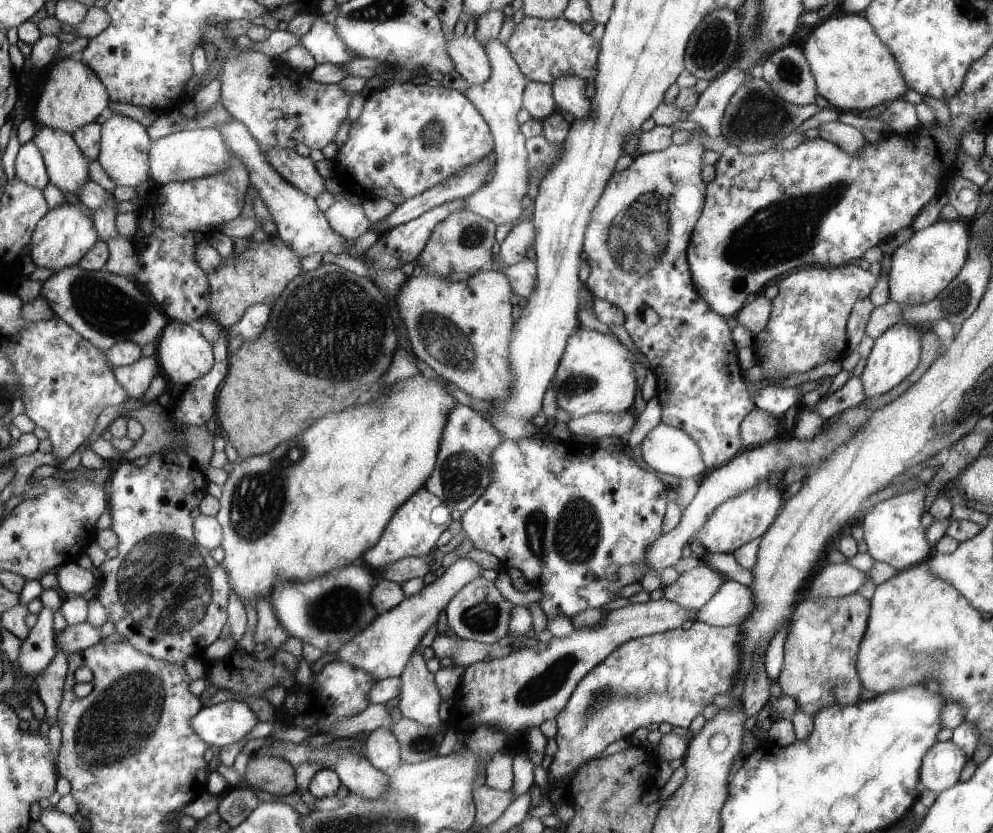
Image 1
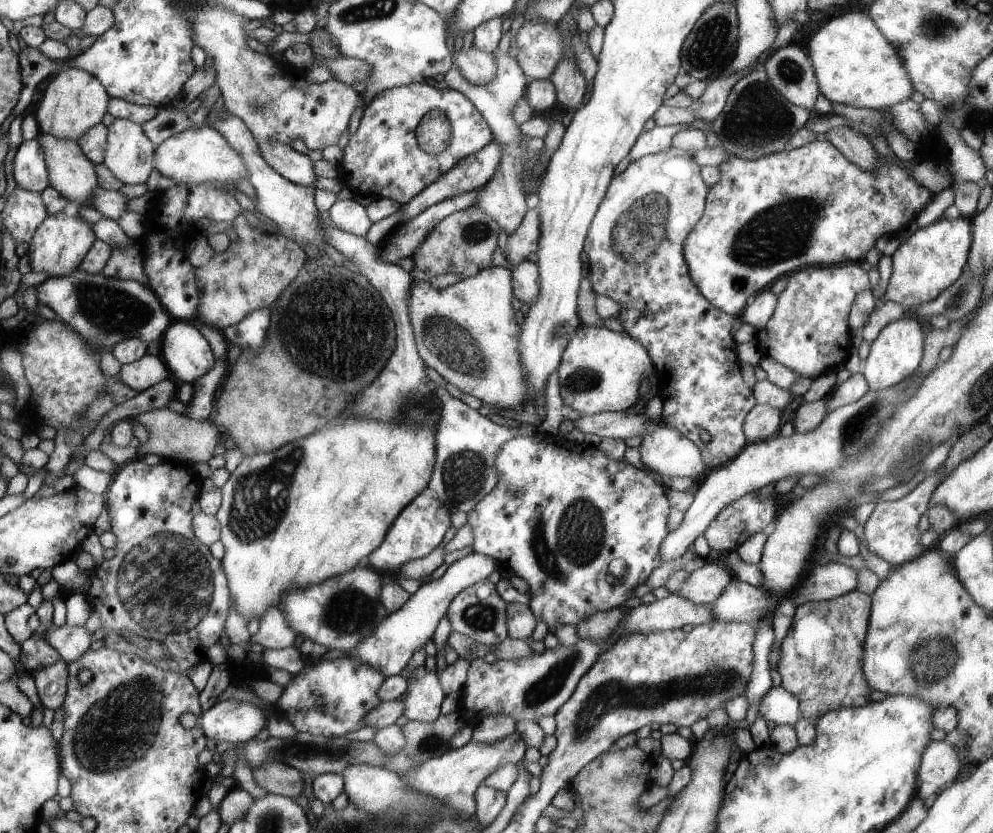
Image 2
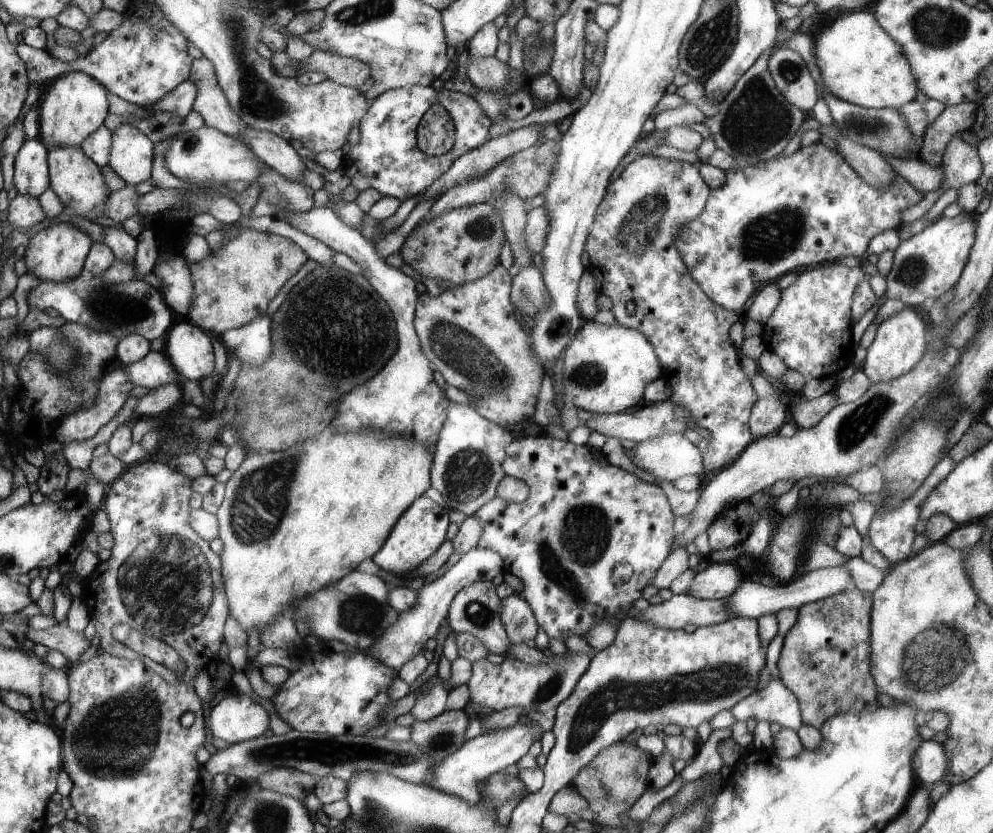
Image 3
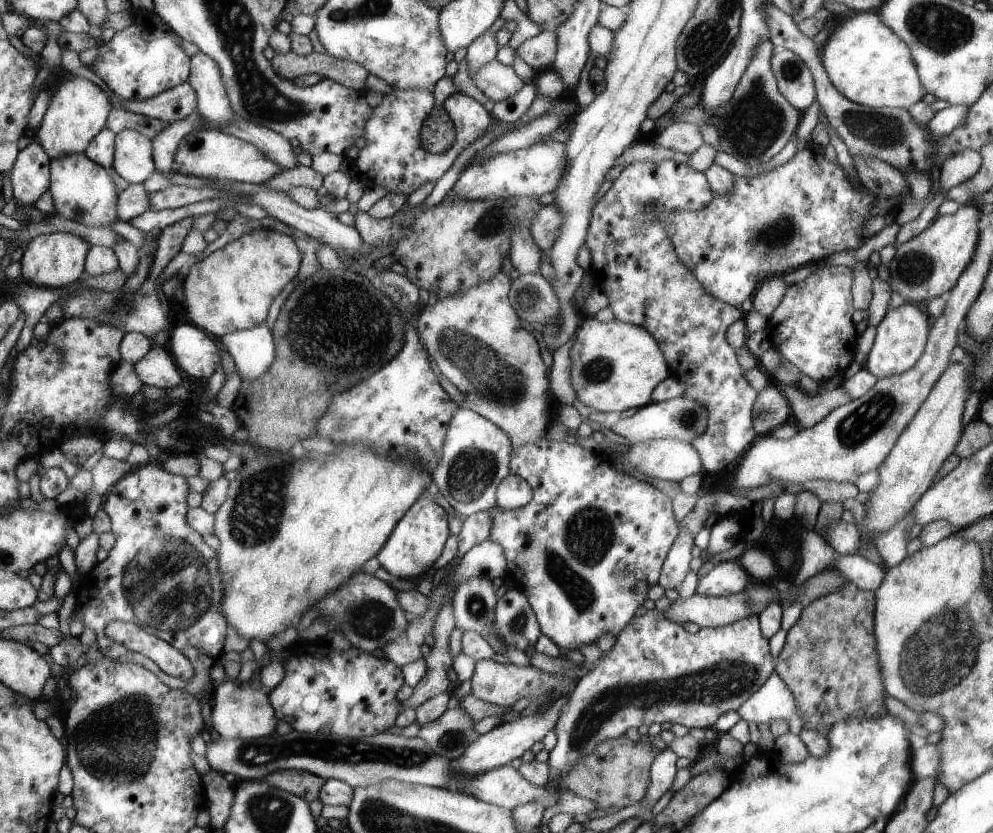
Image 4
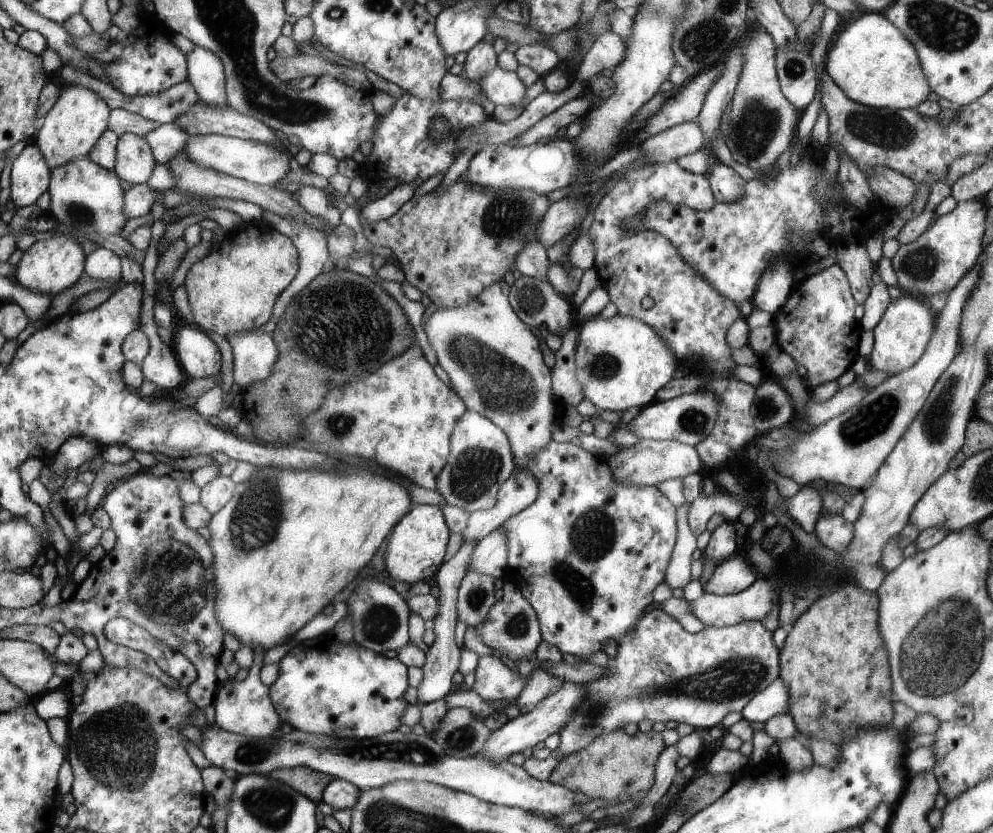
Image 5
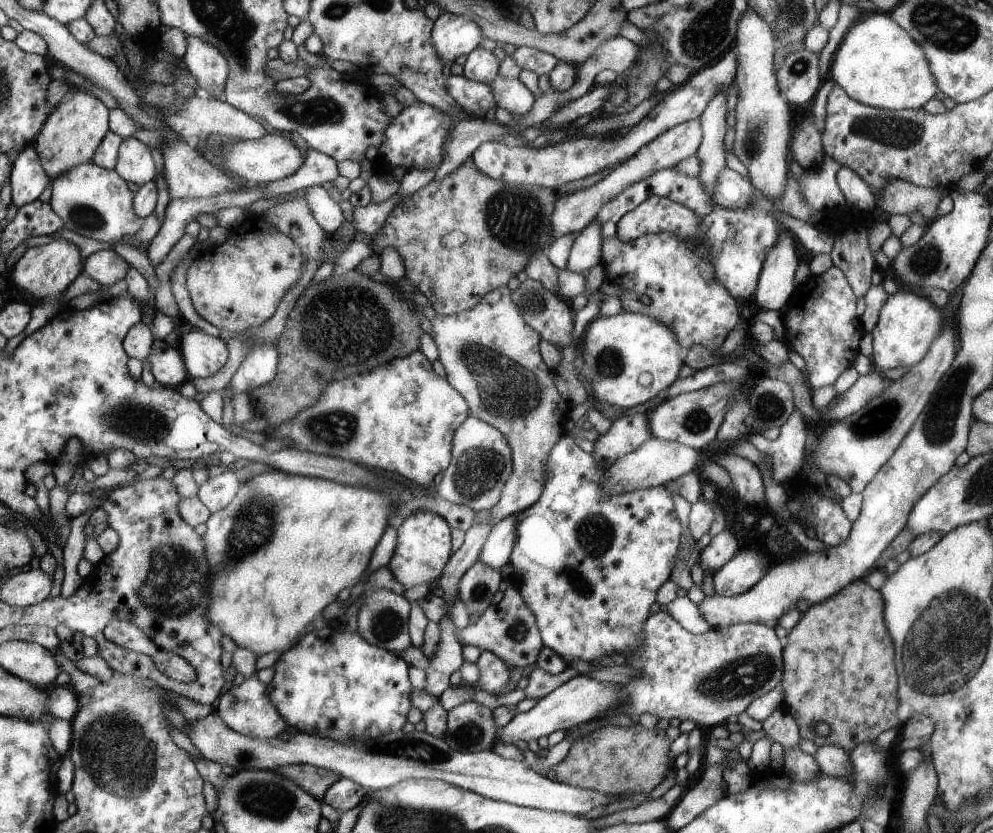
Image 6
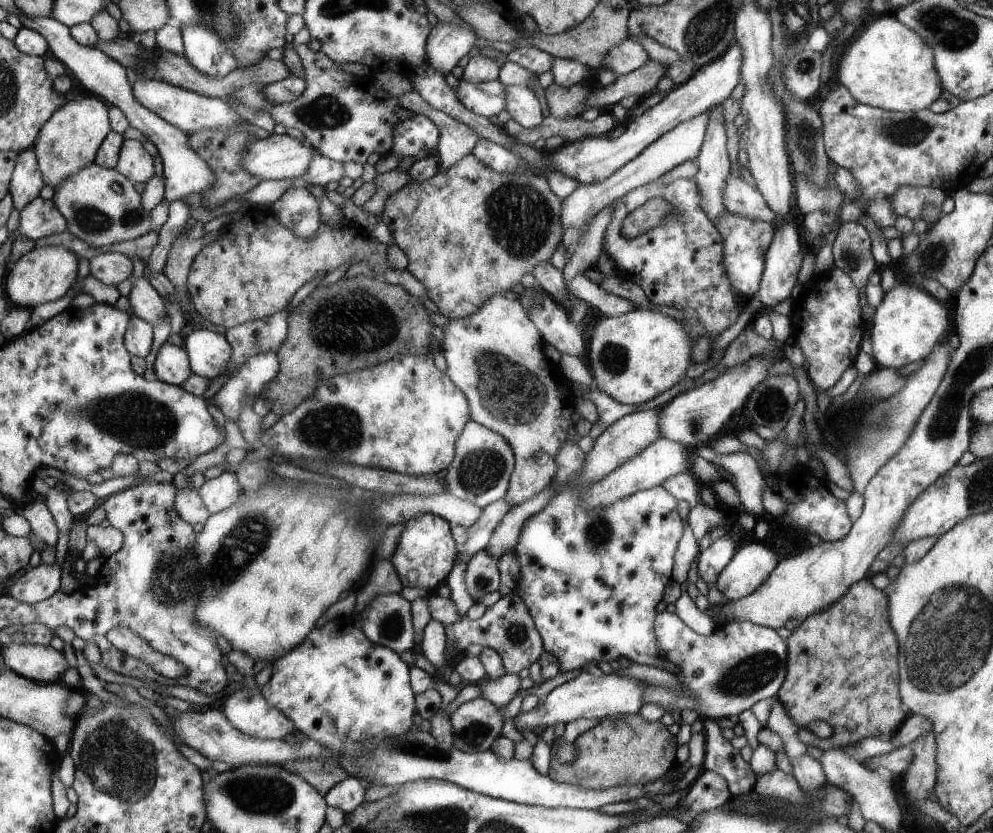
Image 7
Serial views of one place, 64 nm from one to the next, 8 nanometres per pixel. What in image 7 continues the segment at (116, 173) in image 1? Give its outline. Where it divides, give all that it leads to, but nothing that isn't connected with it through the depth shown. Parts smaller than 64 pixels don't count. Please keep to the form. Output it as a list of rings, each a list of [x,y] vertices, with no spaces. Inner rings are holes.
[[[135,139],[125,140],[116,169],[131,182],[141,184],[146,183],[154,174],[152,157],[145,151],[141,142]]]

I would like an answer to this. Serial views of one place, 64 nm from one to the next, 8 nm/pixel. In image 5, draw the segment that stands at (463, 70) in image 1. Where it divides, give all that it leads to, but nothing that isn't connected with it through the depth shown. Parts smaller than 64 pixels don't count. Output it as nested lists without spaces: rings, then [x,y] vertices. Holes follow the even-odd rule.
[[[495,67],[479,82],[486,98],[493,104],[519,106],[523,103],[526,87],[515,73]]]

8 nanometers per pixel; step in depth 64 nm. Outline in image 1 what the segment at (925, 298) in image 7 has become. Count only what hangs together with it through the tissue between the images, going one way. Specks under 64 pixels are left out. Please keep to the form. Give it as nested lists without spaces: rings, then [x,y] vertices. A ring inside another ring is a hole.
[[[893,323],[874,340],[873,346],[865,360],[864,367],[858,376],[863,385],[865,398],[873,398],[873,396],[891,390],[919,362],[919,334],[917,334],[917,330],[905,323]]]

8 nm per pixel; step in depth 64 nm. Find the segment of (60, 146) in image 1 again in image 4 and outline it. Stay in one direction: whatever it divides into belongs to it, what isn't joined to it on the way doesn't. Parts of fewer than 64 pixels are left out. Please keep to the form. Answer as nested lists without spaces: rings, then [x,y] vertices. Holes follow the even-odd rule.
[[[71,153],[52,160],[52,184],[50,192],[53,196],[56,213],[77,221],[85,226],[111,226],[117,220],[118,196],[117,184],[109,170],[98,162],[91,160],[86,153]]]

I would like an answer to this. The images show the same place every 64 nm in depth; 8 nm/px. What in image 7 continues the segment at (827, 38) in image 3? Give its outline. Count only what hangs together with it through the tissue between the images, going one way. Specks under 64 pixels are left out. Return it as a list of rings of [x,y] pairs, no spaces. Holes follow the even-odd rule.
[[[886,12],[885,16],[877,16],[875,21],[871,20],[867,26],[863,25],[858,34],[849,40],[840,56],[835,80],[846,86],[857,102],[886,111],[913,112],[927,109],[943,90],[932,47],[916,31],[901,24],[890,12]]]

